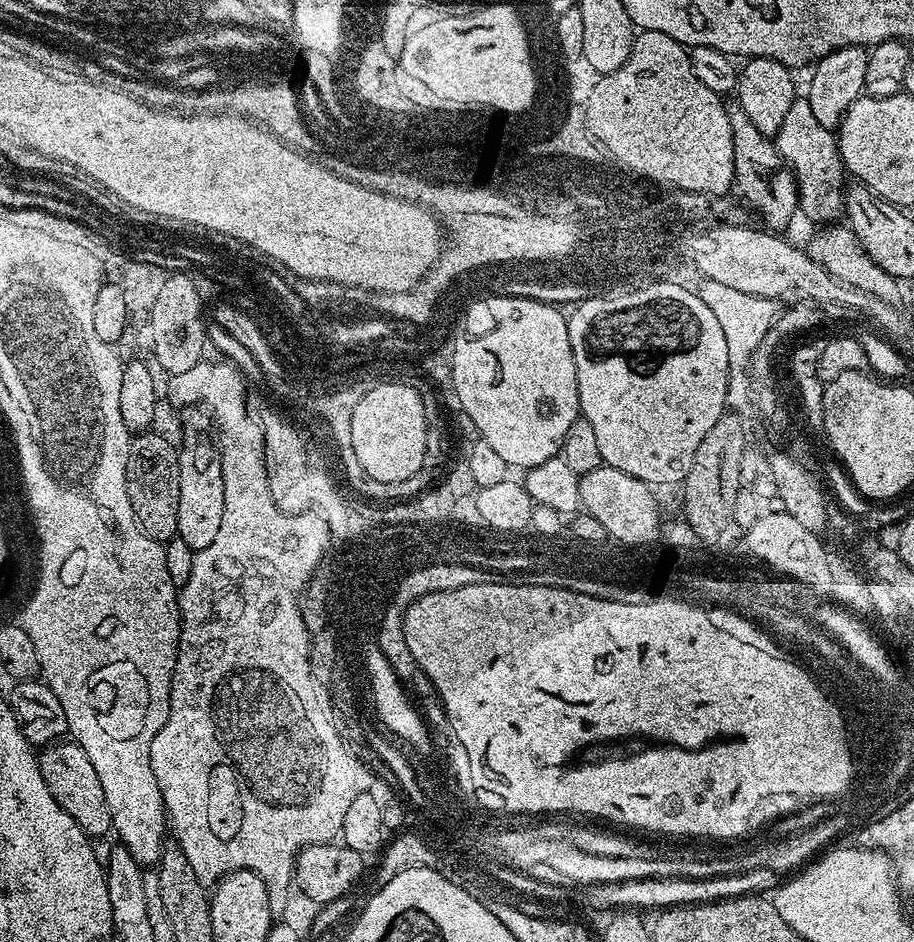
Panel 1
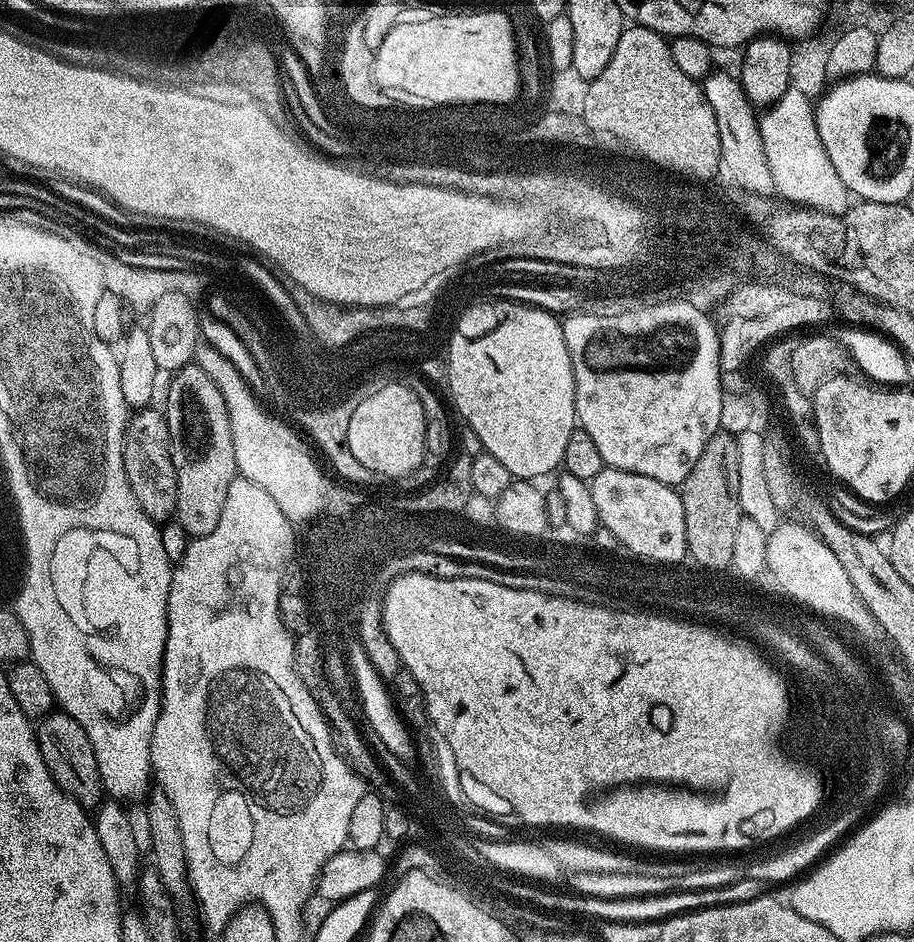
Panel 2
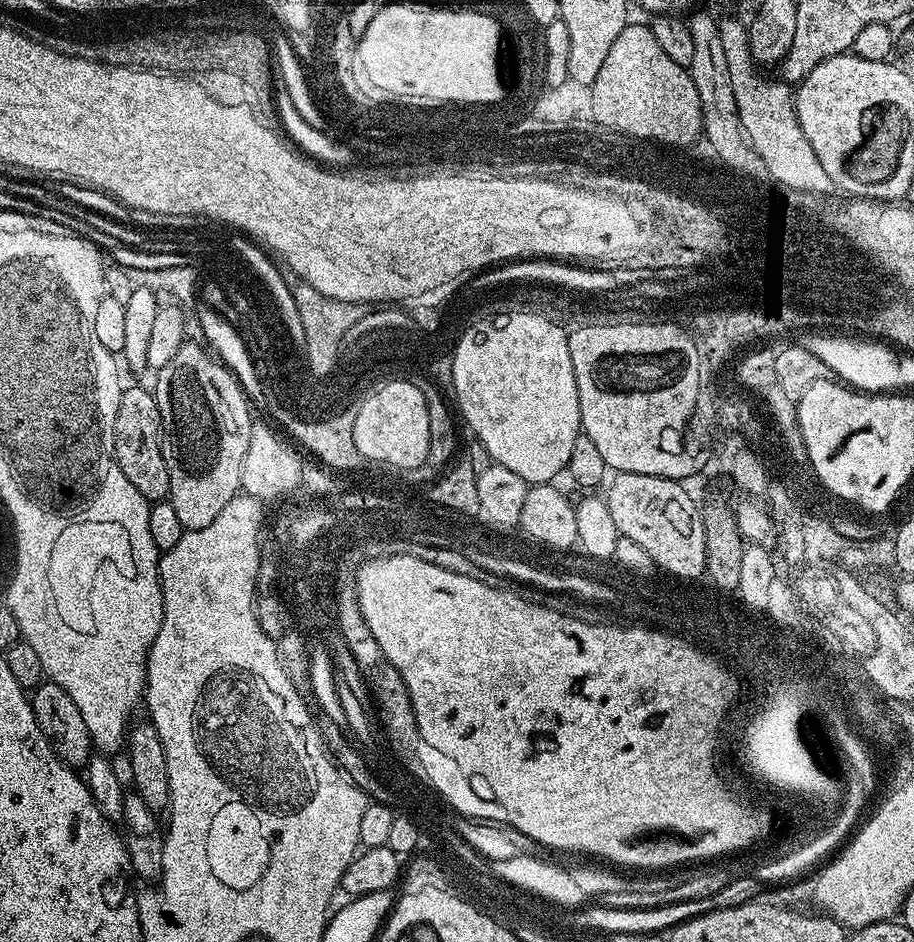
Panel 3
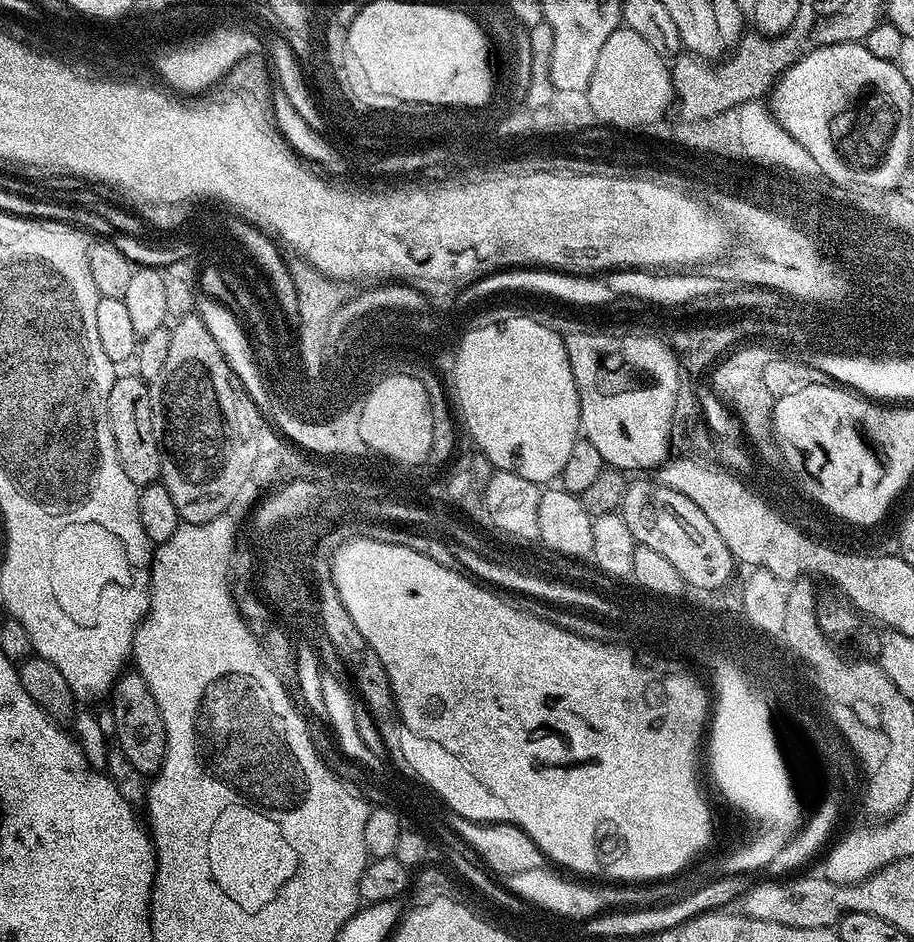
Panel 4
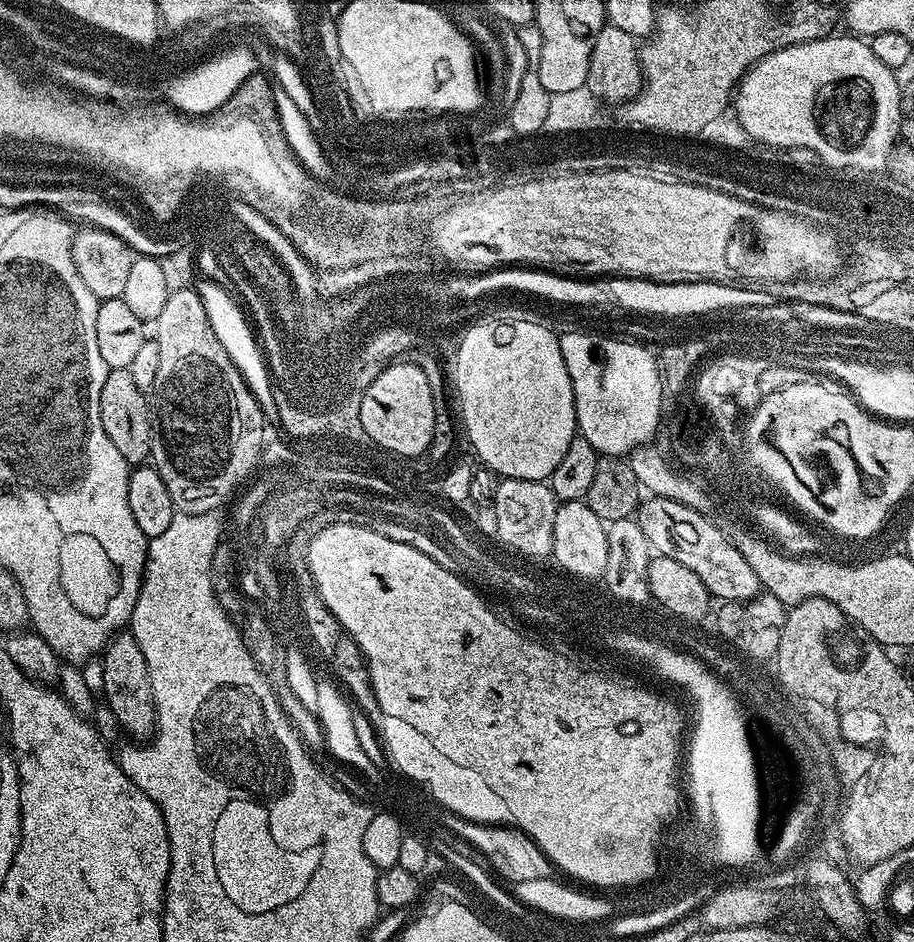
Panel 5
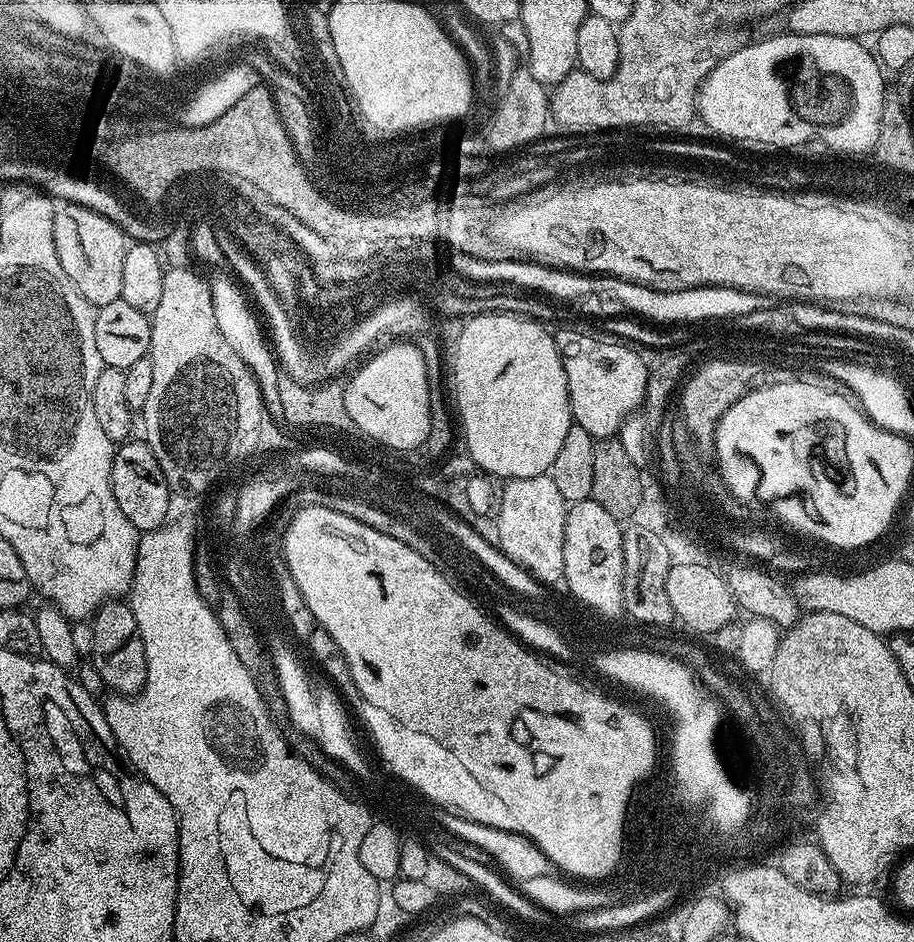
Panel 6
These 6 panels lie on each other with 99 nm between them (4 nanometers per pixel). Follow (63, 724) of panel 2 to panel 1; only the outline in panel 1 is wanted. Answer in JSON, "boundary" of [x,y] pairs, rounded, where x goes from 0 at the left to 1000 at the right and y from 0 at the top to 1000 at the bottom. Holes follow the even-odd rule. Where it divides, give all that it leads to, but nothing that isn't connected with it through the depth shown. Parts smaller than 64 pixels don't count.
{"boundary":[[[67,783],[59,790],[49,790],[43,795],[42,806],[46,817],[46,830],[55,834],[55,843],[59,843],[60,857],[66,862],[77,864],[85,877],[90,877],[93,889],[119,886],[123,883],[123,865],[116,852],[116,843],[112,839],[112,830],[98,805],[94,805],[94,796],[74,783]]]}

